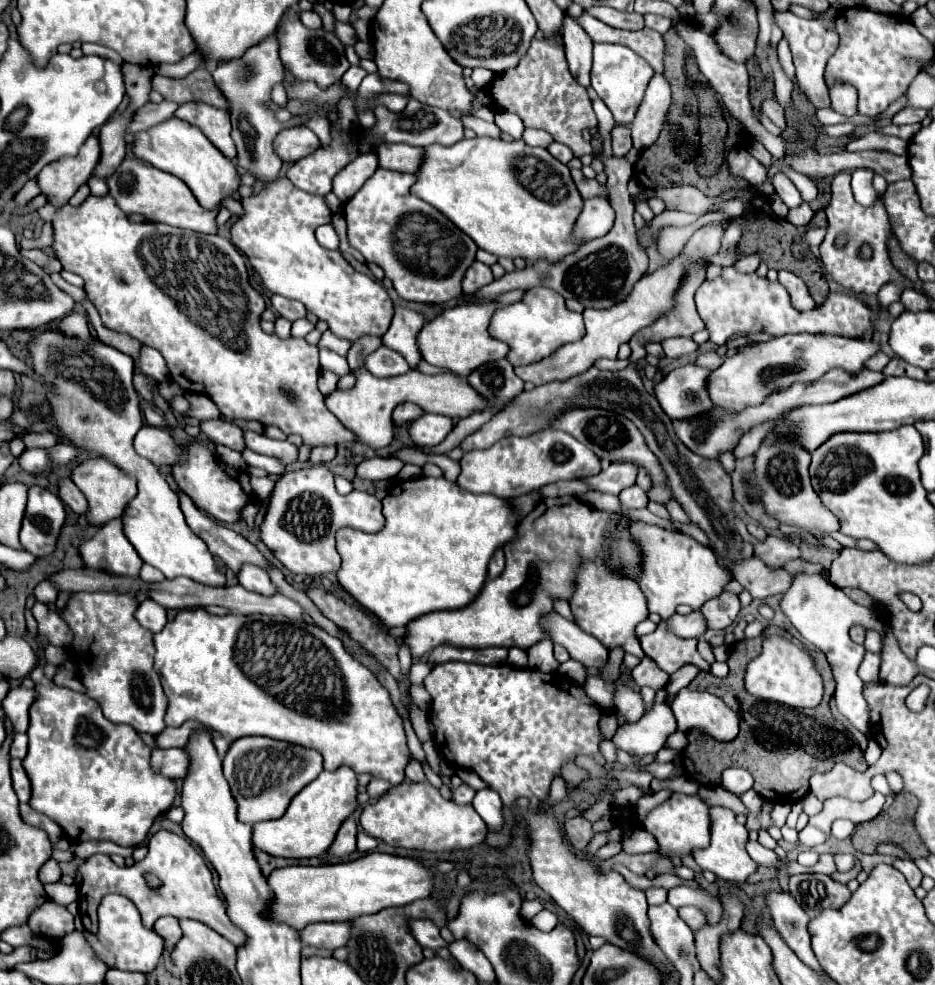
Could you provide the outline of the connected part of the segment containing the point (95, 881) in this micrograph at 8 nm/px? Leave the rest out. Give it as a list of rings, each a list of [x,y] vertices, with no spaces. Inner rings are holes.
[[[159,830],[149,838],[149,854],[145,860],[135,862],[129,868],[119,868],[117,864],[111,862],[109,856],[105,854],[95,854],[89,860],[85,860],[79,868],[81,872],[81,884],[79,884],[79,914],[83,920],[85,930],[97,932],[97,906],[101,898],[109,892],[119,892],[125,894],[135,902],[135,906],[141,912],[143,924],[147,928],[153,928],[157,918],[161,916],[175,916],[175,918],[191,918],[197,922],[207,924],[215,932],[219,932],[223,938],[233,942],[235,946],[243,944],[245,936],[231,924],[225,902],[219,900],[217,890],[213,886],[211,870],[205,864],[203,856],[191,846],[191,842],[183,836],[177,836],[169,830]],[[145,872],[153,872],[161,880],[161,888],[151,890],[143,878]]]

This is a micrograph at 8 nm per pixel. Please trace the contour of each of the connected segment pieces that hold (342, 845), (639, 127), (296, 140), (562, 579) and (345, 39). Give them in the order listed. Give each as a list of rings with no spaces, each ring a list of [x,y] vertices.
[[[347,818],[347,820],[343,822],[343,826],[339,828],[337,838],[335,838],[335,842],[331,844],[331,848],[329,848],[327,852],[329,852],[331,856],[339,856],[339,858],[355,852],[355,850],[357,850],[357,846],[355,846],[355,836],[357,836],[355,820],[353,820],[353,818]]]
[[[655,74],[645,90],[645,96],[639,104],[635,120],[631,122],[633,146],[637,150],[645,150],[657,140],[663,128],[663,120],[669,110],[669,104],[671,104],[669,82],[665,80],[663,74]]]
[[[307,126],[281,130],[275,138],[275,152],[285,162],[297,162],[319,148],[319,138]]]
[[[575,496],[543,498],[535,510],[521,520],[517,540],[503,548],[507,554],[507,568],[499,578],[487,580],[481,594],[469,606],[449,612],[431,612],[407,626],[411,654],[423,656],[441,642],[465,648],[519,646],[527,650],[539,640],[549,638],[541,620],[547,612],[553,612],[553,600],[571,600],[581,562],[599,558],[605,540],[611,548],[605,560],[607,566],[631,580],[639,578],[641,556],[635,540],[631,540],[631,522],[625,528],[617,528],[617,520],[619,514],[597,510]]]
[[[337,22],[337,24],[335,24],[335,34],[337,34],[337,38],[339,38],[343,44],[349,44],[349,46],[353,46],[353,44],[357,42],[355,30],[353,30],[349,24]]]

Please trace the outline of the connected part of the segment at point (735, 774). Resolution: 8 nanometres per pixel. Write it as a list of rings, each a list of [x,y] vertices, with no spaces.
[[[727,768],[721,776],[721,786],[733,794],[741,794],[753,786],[753,778],[743,768]]]

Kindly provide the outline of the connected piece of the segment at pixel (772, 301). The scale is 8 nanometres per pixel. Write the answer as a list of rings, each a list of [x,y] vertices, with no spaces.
[[[723,268],[717,278],[705,280],[695,292],[695,304],[709,330],[709,340],[717,346],[723,346],[733,334],[781,336],[793,332],[839,332],[841,336],[863,336],[879,318],[879,306],[867,306],[863,298],[847,290],[829,292],[821,306],[799,312],[793,308],[789,292],[779,280],[771,282],[755,272],[743,274],[737,268]]]

